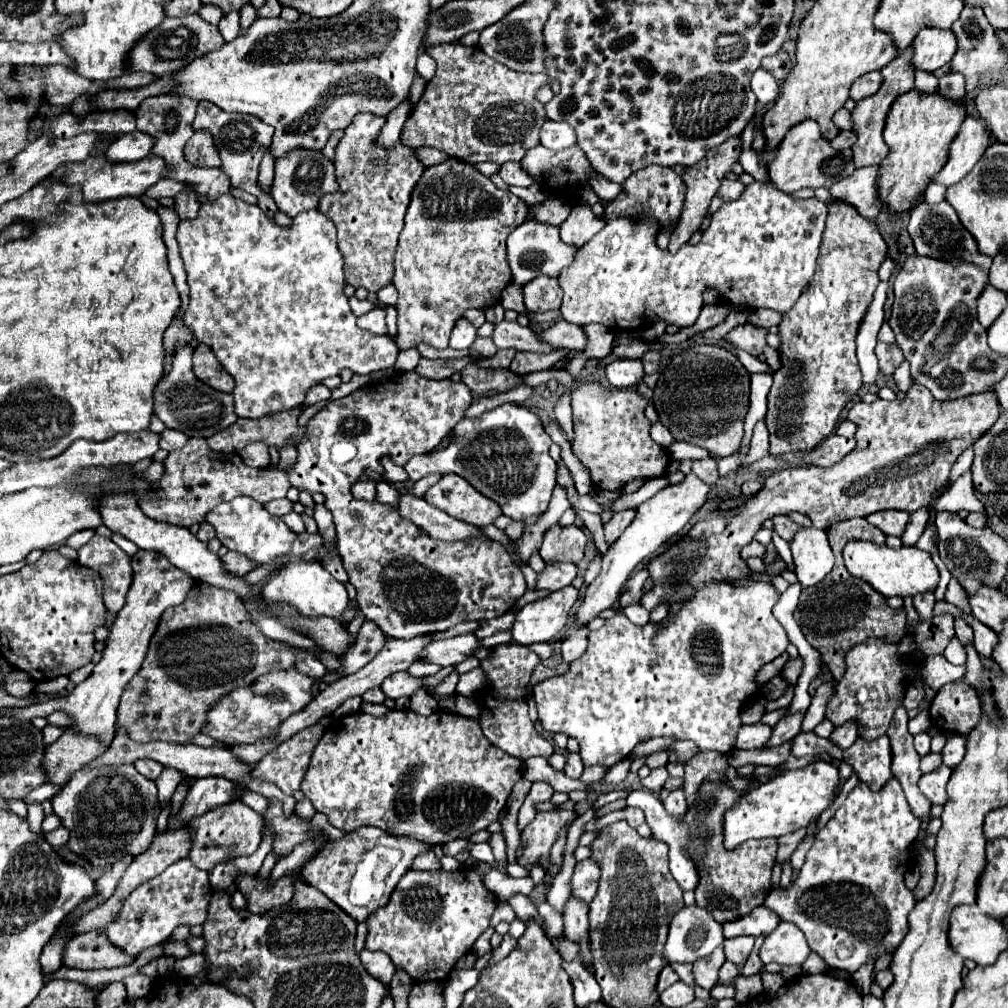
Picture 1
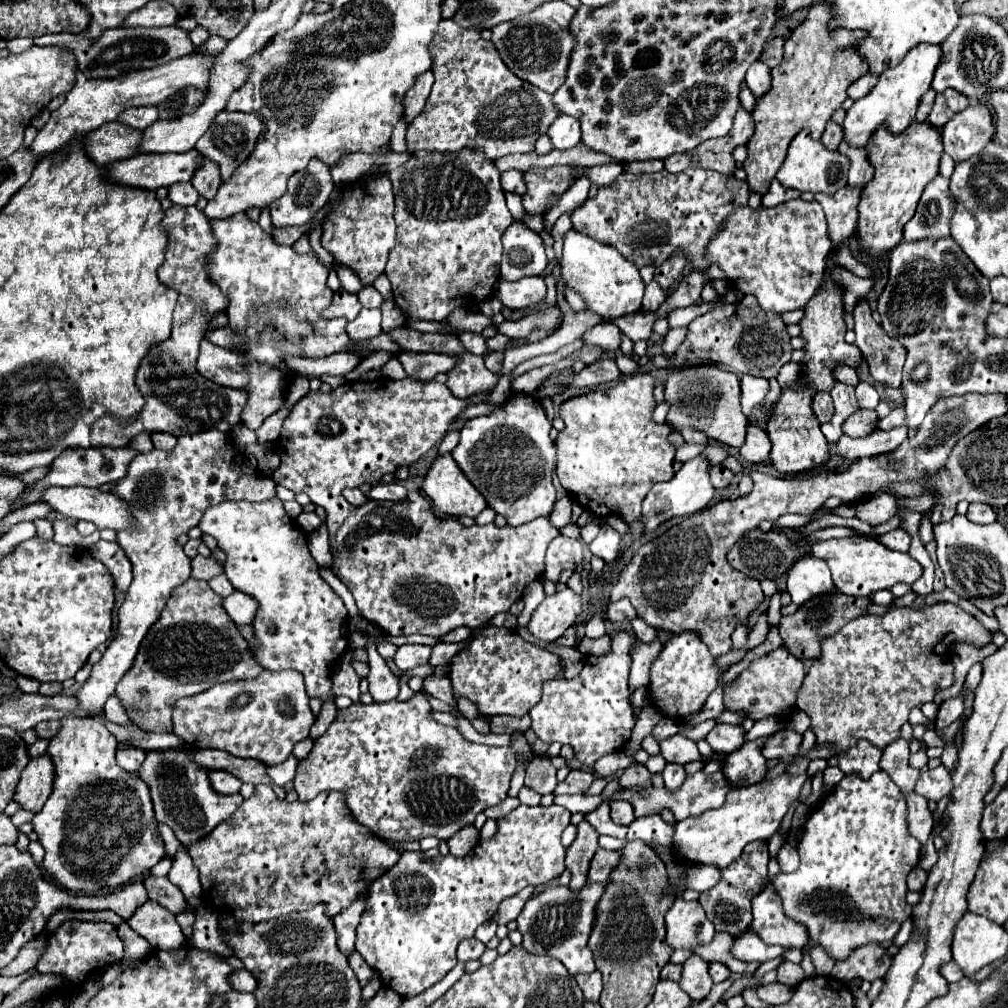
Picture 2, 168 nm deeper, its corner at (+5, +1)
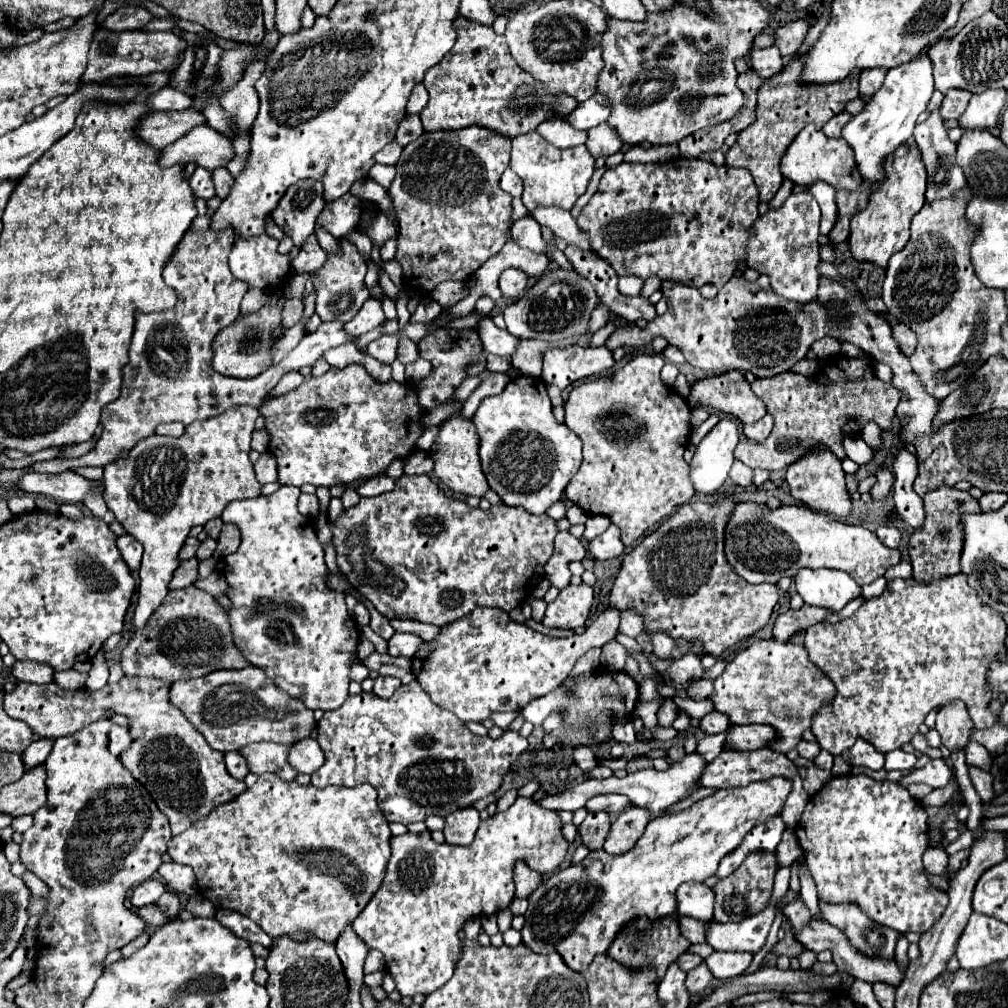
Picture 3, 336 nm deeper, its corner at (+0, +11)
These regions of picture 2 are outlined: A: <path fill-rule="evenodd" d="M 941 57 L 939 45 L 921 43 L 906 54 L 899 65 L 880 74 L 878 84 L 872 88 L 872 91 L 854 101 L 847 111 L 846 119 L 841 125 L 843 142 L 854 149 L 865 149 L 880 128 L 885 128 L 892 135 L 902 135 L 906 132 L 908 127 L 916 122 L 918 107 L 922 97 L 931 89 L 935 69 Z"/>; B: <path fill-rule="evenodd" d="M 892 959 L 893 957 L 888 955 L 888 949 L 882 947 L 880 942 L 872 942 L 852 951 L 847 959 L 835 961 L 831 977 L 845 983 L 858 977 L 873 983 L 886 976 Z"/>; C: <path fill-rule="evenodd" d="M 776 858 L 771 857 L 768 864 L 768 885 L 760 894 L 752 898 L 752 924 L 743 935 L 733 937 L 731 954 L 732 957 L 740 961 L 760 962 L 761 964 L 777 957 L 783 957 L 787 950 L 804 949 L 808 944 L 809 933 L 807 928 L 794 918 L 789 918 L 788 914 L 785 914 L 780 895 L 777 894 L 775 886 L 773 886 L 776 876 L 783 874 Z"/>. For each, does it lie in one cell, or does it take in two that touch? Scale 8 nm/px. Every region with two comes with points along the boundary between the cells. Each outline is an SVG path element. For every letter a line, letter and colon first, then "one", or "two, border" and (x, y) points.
A: one
B: one
C: two, border (748, 928), (753, 930), (767, 943), (783, 946), (787, 949)

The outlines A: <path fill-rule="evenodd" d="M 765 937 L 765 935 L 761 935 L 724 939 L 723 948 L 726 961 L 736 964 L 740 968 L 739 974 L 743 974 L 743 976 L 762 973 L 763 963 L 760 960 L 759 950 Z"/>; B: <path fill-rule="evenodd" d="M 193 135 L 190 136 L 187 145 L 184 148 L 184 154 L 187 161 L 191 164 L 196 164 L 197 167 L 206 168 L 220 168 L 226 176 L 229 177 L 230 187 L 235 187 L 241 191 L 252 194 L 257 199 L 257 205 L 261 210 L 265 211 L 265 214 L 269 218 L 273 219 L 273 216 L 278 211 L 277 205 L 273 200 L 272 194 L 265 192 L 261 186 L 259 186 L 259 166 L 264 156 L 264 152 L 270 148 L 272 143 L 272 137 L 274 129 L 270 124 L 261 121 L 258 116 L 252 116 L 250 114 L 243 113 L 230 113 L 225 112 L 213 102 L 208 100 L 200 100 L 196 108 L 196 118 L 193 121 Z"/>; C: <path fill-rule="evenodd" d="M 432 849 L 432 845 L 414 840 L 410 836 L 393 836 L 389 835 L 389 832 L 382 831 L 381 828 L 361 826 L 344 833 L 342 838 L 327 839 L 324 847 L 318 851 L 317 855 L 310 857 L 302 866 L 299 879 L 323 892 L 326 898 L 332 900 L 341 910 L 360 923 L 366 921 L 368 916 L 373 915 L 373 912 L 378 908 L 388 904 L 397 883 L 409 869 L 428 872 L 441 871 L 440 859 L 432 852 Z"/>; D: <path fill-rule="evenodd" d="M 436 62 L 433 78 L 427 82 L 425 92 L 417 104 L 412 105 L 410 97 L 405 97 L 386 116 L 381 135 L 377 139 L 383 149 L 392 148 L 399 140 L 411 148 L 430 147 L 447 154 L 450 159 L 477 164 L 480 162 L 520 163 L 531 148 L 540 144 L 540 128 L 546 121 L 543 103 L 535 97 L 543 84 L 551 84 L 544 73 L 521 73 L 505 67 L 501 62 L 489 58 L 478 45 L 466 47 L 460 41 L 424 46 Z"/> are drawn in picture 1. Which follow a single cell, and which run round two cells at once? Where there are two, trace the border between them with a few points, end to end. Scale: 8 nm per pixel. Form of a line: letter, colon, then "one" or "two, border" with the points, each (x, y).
A: two, border (756, 937), (747, 958), (740, 968)
B: two, border (194, 130), (206, 130), (212, 137), (213, 145), (220, 159), (220, 167)
C: two, border (431, 851), (423, 851), (412, 862), (412, 868)
D: two, border (413, 105), (402, 125), (399, 134), (400, 139)

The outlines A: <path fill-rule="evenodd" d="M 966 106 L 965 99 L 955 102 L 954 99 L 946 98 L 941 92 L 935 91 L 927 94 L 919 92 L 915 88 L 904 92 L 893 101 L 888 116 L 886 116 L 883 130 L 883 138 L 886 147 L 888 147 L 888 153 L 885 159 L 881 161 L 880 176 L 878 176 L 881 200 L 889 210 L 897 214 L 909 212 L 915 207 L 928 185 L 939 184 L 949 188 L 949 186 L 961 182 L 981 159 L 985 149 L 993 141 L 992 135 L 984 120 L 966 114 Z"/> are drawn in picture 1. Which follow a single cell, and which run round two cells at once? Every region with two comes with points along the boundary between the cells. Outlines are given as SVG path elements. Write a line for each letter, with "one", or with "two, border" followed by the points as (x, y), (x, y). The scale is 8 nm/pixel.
A: two, border (968, 115), (948, 146), (944, 164), (930, 183)

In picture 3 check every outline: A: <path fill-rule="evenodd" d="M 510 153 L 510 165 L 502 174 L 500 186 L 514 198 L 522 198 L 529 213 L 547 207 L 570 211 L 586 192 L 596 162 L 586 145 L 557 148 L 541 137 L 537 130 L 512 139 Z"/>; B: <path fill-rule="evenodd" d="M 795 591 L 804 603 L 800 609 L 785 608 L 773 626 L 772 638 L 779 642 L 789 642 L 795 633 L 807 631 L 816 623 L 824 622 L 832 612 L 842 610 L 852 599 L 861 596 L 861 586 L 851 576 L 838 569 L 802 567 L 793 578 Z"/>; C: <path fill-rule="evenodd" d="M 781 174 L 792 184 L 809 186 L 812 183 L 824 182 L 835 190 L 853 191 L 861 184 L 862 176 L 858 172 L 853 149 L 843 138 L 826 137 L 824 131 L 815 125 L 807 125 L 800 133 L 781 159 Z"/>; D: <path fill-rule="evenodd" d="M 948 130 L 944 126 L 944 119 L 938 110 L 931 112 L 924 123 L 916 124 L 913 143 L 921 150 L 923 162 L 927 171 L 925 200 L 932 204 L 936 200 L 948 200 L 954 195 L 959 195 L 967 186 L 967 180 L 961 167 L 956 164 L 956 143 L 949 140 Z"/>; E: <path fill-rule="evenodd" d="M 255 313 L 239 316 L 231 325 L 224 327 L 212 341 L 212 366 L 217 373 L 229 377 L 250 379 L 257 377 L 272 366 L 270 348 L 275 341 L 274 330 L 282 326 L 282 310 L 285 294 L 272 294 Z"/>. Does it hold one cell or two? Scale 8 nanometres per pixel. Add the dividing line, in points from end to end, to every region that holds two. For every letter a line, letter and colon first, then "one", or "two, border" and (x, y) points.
A: two, border (509, 168), (521, 179), (523, 187), (521, 191), (522, 197)
B: two, border (805, 604), (821, 606), (832, 611)
C: one
D: one
E: one

